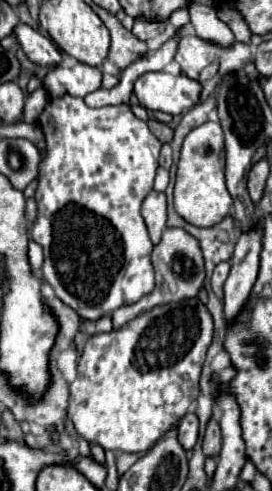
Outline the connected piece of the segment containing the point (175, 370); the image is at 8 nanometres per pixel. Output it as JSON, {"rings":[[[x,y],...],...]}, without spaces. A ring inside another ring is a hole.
{"rings":[[[199,299],[183,301],[183,313],[181,303],[155,307],[153,311],[139,315],[135,321],[131,321],[131,325],[121,331],[97,333],[89,337],[77,365],[77,379],[71,383],[71,397],[67,409],[67,415],[73,421],[77,433],[91,445],[101,445],[105,451],[143,453],[151,449],[167,429],[171,429],[183,419],[189,405],[199,395],[199,375],[211,339],[213,319]],[[169,383],[177,383],[183,389],[183,399],[179,403],[167,405],[163,401],[161,391]]]}

